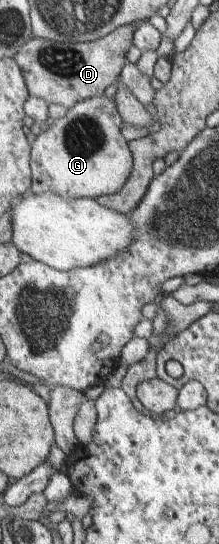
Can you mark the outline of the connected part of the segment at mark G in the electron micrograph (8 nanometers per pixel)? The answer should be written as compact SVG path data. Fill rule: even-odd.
M106 93L103 95L93 96L89 99L77 103L72 108L68 109L68 112L58 120L52 121L49 125L44 127L42 133L40 133L31 148L31 189L32 194L41 194L43 192L53 191L56 194L67 196L68 198L95 198L98 199L101 196L116 194L123 189L127 180L131 177L134 170L134 155L130 148L130 142L127 142L127 138L123 137L121 129L123 129L124 119L118 110L118 103L116 97L109 97Z

